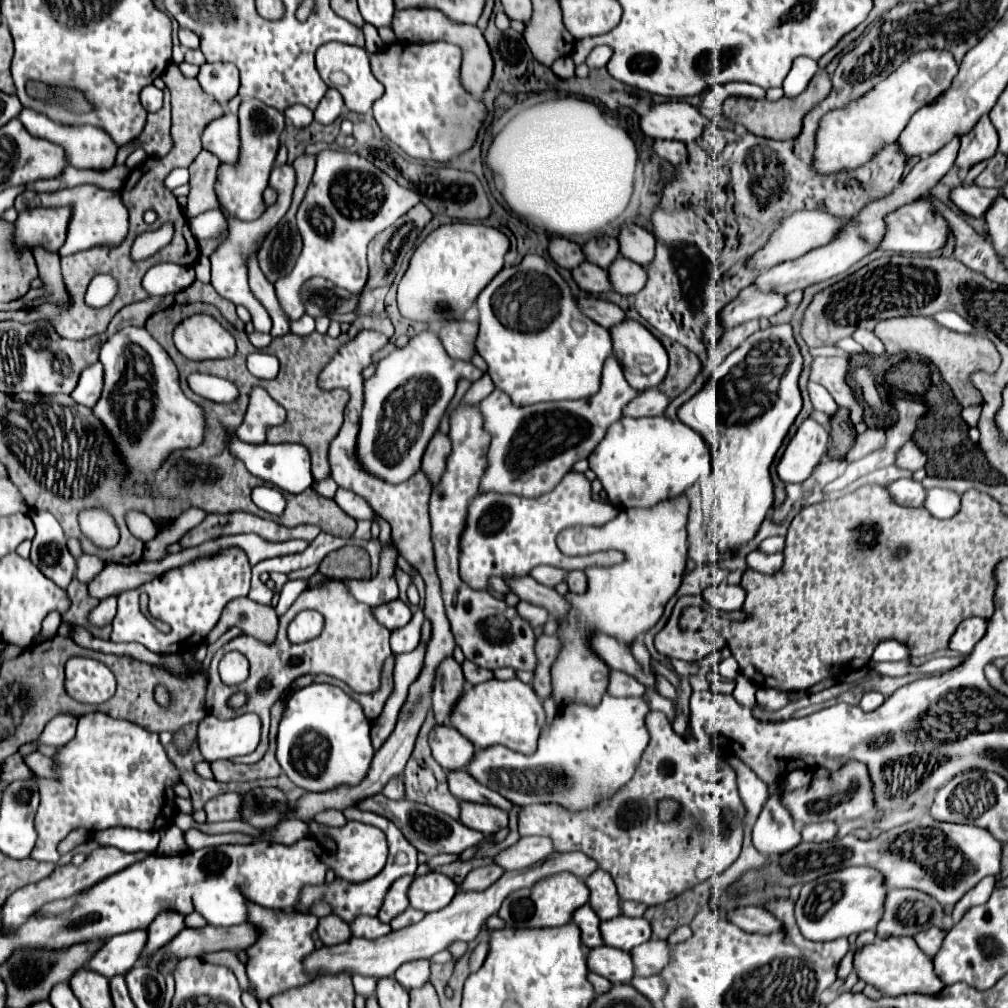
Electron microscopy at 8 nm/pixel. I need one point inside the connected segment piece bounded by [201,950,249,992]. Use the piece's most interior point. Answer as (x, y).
(228, 959)

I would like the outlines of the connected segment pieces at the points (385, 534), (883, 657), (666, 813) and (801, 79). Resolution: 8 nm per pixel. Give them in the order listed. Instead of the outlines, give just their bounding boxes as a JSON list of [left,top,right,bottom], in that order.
[[372,515,392,544],[873,638,911,662],[659,800,681,818],[783,56,819,96]]

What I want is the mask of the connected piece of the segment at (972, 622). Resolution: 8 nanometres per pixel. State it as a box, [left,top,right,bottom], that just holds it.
[949,618,987,654]

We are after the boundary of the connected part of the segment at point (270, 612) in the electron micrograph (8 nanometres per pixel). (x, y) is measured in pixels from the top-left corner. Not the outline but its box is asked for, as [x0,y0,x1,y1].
[207,596,277,642]

